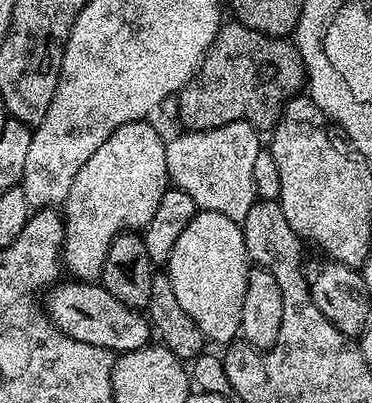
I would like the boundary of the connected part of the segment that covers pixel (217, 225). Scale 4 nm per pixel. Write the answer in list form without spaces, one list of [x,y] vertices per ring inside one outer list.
[[[198,211],[187,230],[171,250],[167,261],[167,275],[179,298],[179,306],[199,326],[206,341],[229,344],[238,339],[243,314],[243,294],[247,294],[247,278],[251,261],[243,242],[241,224],[227,218],[227,214]]]

